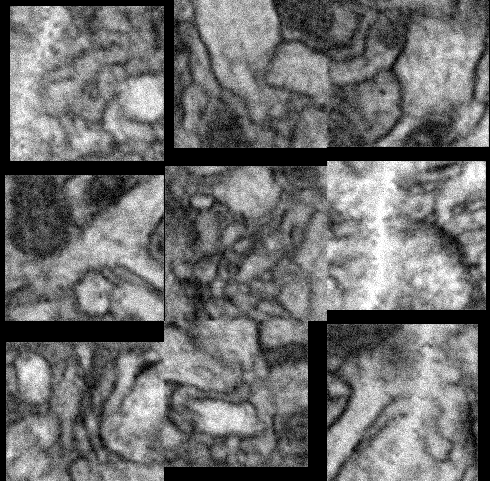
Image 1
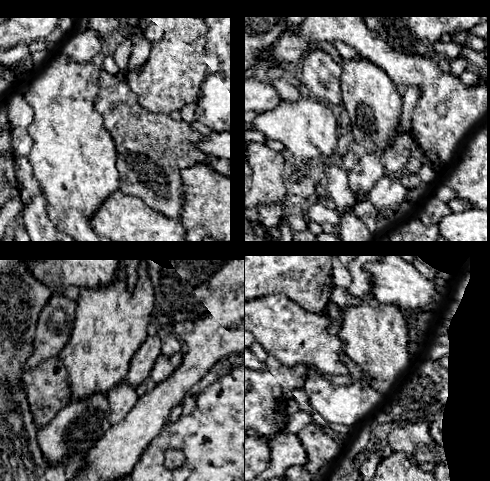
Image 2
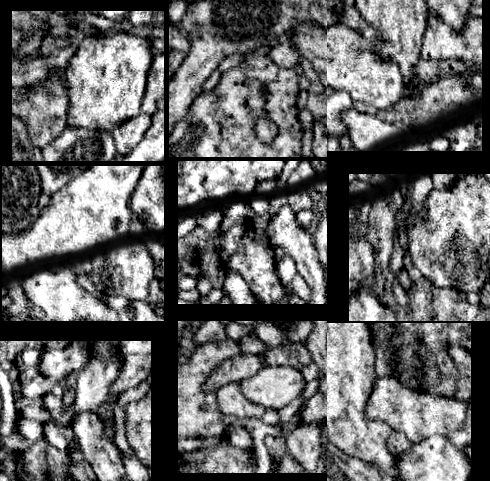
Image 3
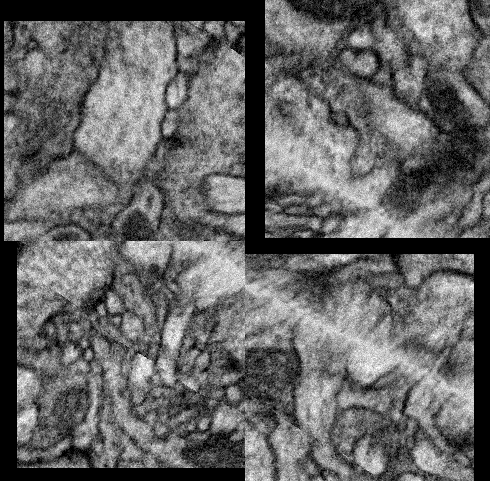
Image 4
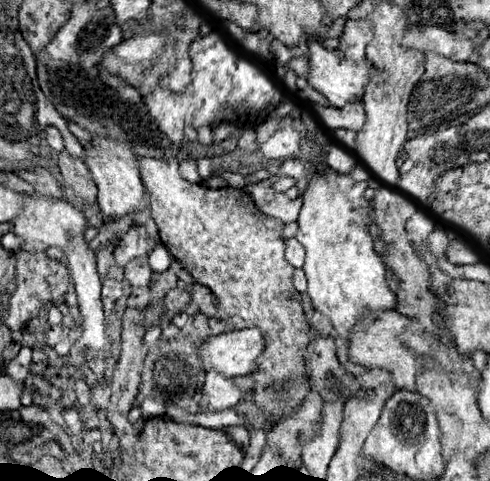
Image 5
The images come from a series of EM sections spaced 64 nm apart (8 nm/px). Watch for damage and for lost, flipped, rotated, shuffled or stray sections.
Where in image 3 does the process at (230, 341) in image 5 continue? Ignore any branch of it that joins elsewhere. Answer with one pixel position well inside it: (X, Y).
(274, 388)

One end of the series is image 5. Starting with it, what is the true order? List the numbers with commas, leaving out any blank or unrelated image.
5, 4, 2, 1, 3

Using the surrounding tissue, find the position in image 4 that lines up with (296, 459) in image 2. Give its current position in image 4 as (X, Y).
(411, 410)

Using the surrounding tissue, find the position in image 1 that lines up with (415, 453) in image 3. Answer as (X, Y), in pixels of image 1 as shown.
(324, 114)

